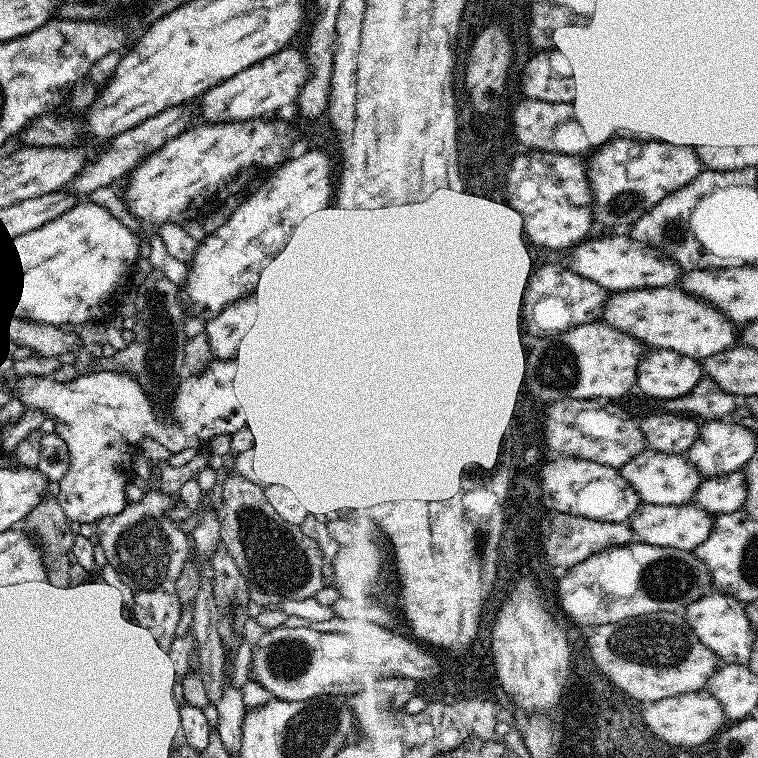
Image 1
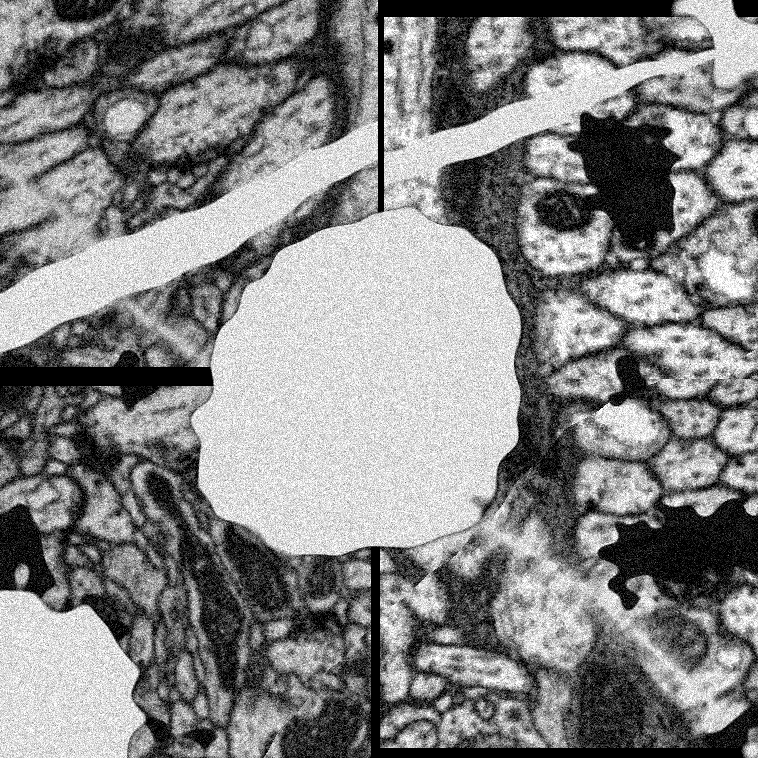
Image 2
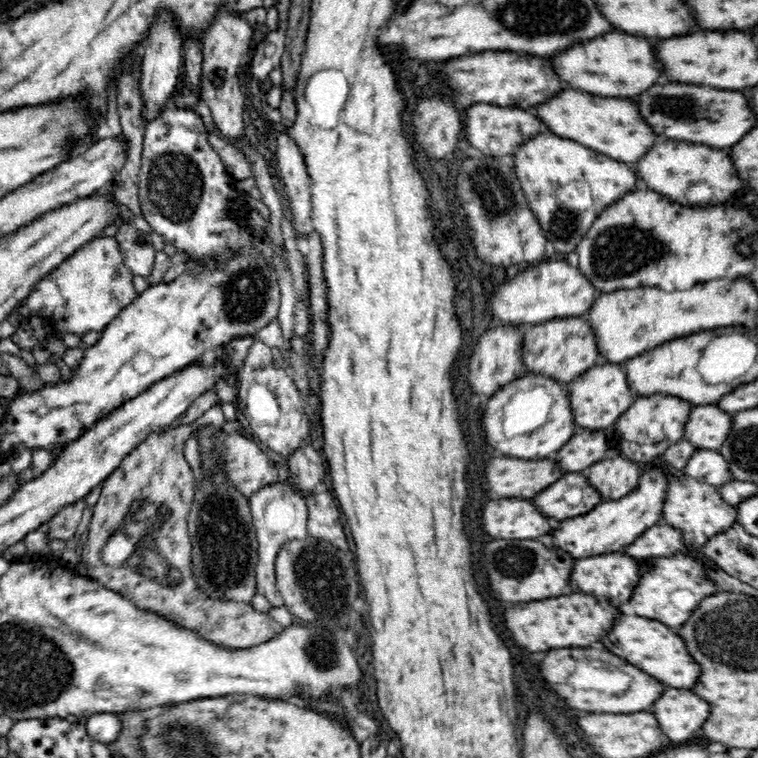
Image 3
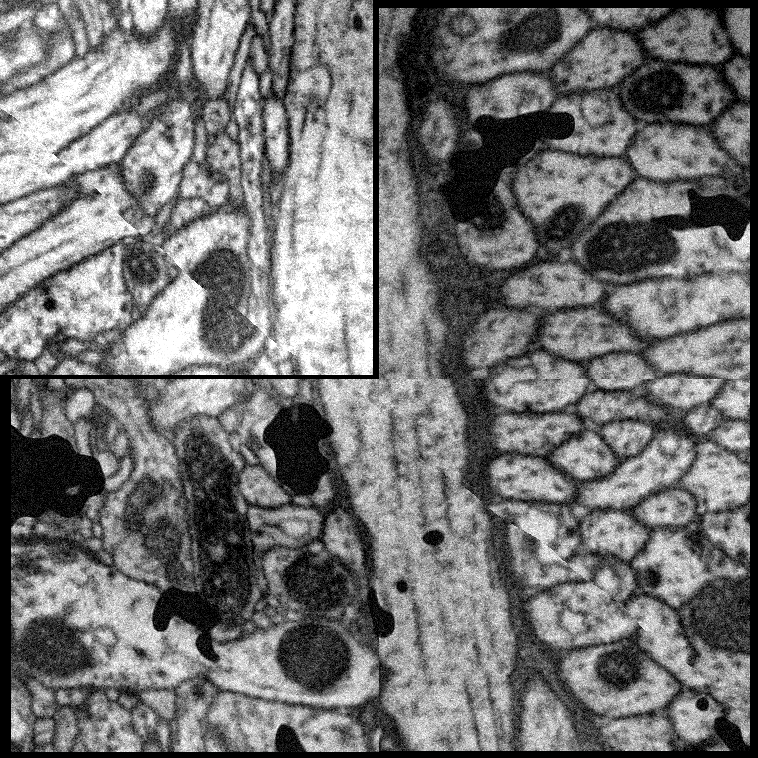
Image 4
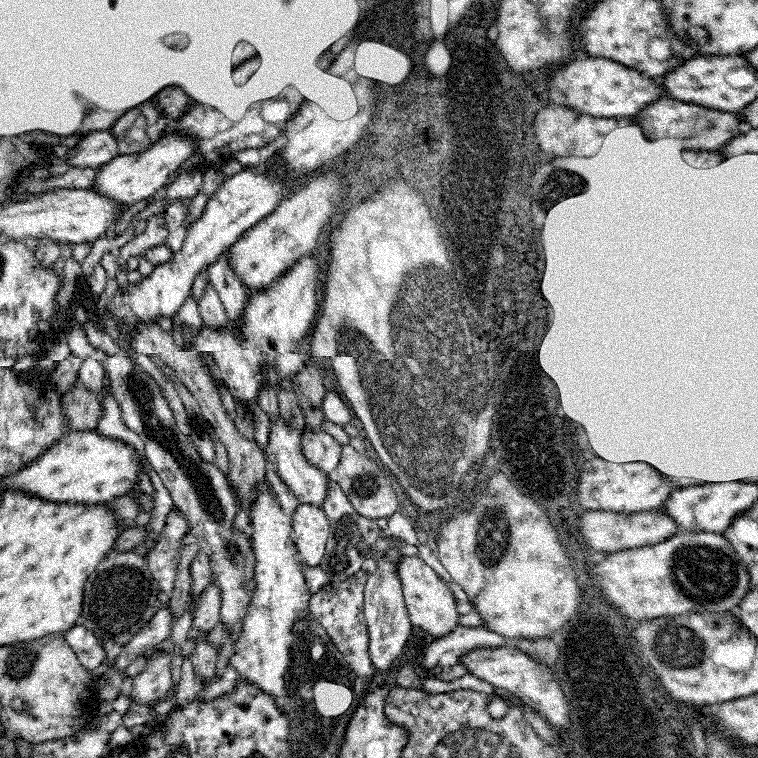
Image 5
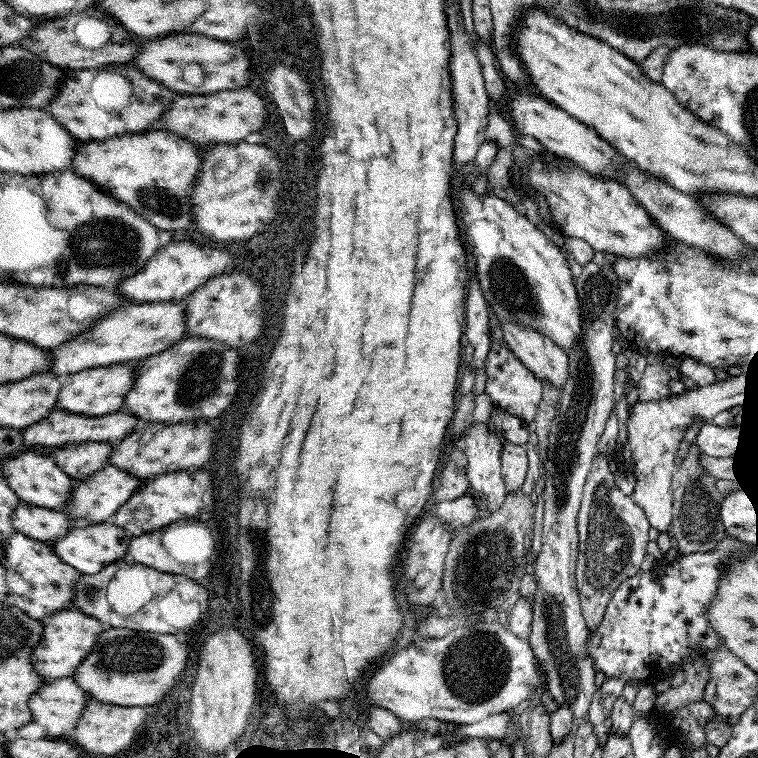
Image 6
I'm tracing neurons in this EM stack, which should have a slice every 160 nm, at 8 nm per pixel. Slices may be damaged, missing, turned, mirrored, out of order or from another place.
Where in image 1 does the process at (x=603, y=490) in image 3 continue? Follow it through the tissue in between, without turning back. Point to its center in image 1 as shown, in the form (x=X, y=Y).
(x=671, y=435)

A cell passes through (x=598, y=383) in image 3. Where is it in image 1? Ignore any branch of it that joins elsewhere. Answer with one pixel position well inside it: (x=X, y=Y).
(x=663, y=375)

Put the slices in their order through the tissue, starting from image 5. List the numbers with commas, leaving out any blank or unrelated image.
5, 2, 1, 6, 4, 3

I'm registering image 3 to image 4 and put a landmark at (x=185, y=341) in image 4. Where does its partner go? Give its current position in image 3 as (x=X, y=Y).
(x=196, y=319)

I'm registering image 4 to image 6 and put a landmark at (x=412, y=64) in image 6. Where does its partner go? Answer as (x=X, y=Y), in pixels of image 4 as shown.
(x=341, y=33)

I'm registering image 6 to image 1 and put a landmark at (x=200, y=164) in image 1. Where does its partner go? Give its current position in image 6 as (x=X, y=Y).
(x=557, y=175)

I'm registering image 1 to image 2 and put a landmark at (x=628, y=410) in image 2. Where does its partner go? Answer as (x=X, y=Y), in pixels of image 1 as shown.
(x=619, y=414)

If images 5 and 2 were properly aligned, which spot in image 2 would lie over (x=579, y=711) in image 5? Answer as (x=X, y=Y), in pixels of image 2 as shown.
(x=590, y=713)

